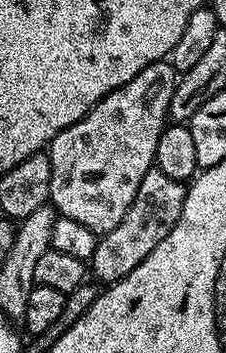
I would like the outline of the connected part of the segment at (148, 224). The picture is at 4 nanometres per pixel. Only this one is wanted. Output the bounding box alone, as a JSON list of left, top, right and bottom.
[91,167,186,287]

